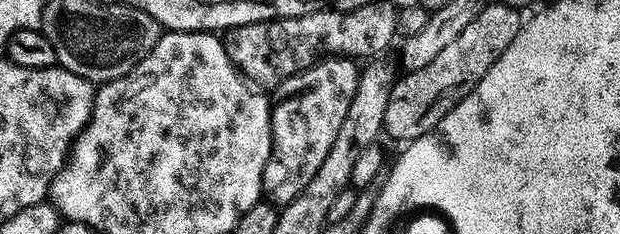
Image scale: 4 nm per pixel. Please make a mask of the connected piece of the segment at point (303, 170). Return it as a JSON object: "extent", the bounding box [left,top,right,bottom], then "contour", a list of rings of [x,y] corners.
{"extent":[262,56,360,204],"contour":[[[350,56],[323,57],[307,70],[285,78],[273,91],[270,155],[262,177],[262,189],[269,201],[285,204],[296,200],[312,185],[312,176],[320,172],[320,164],[324,164],[328,148],[332,148],[332,140],[336,140],[340,124],[348,116],[348,104],[356,96],[360,66],[354,62]]]}

